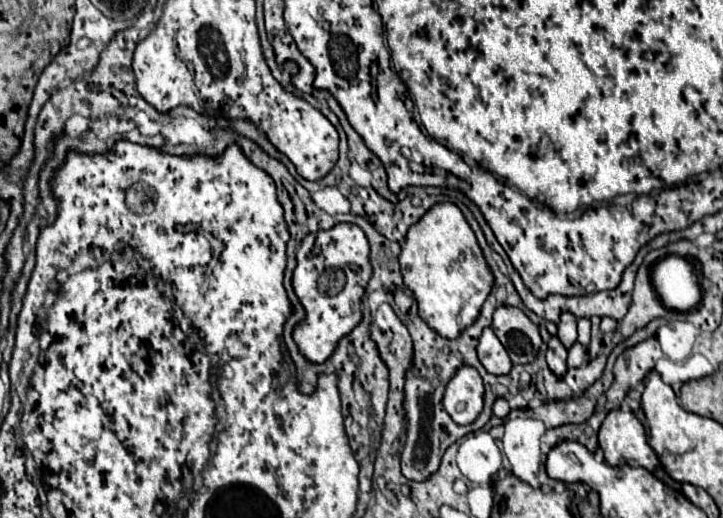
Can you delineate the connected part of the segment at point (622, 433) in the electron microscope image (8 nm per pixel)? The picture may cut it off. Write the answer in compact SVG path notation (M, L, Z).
M612 409L600 425L598 443L604 459L614 467L632 465L654 471L660 465L654 449L648 445L644 425L632 411Z

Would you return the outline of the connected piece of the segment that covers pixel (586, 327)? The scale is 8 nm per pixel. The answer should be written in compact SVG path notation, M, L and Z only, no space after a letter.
M586 317L578 319L578 341L584 347L588 347L588 343L590 343L590 319L586 319Z

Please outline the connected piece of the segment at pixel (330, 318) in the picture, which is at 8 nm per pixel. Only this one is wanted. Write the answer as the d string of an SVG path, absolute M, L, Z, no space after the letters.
M338 223L330 231L320 231L316 233L316 237L314 233L308 233L302 239L296 251L296 269L292 285L294 293L300 297L306 309L306 321L294 331L294 341L298 343L306 359L314 363L326 361L334 351L338 339L350 333L350 329L360 321L360 301L372 275L368 253L370 245L364 231L352 223Z

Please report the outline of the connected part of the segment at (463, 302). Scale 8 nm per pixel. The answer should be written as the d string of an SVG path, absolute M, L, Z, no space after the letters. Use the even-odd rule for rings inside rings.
M448 201L432 205L408 229L406 245L400 253L400 269L404 285L416 297L418 315L448 339L458 337L458 333L478 317L494 283L468 221L462 211Z

